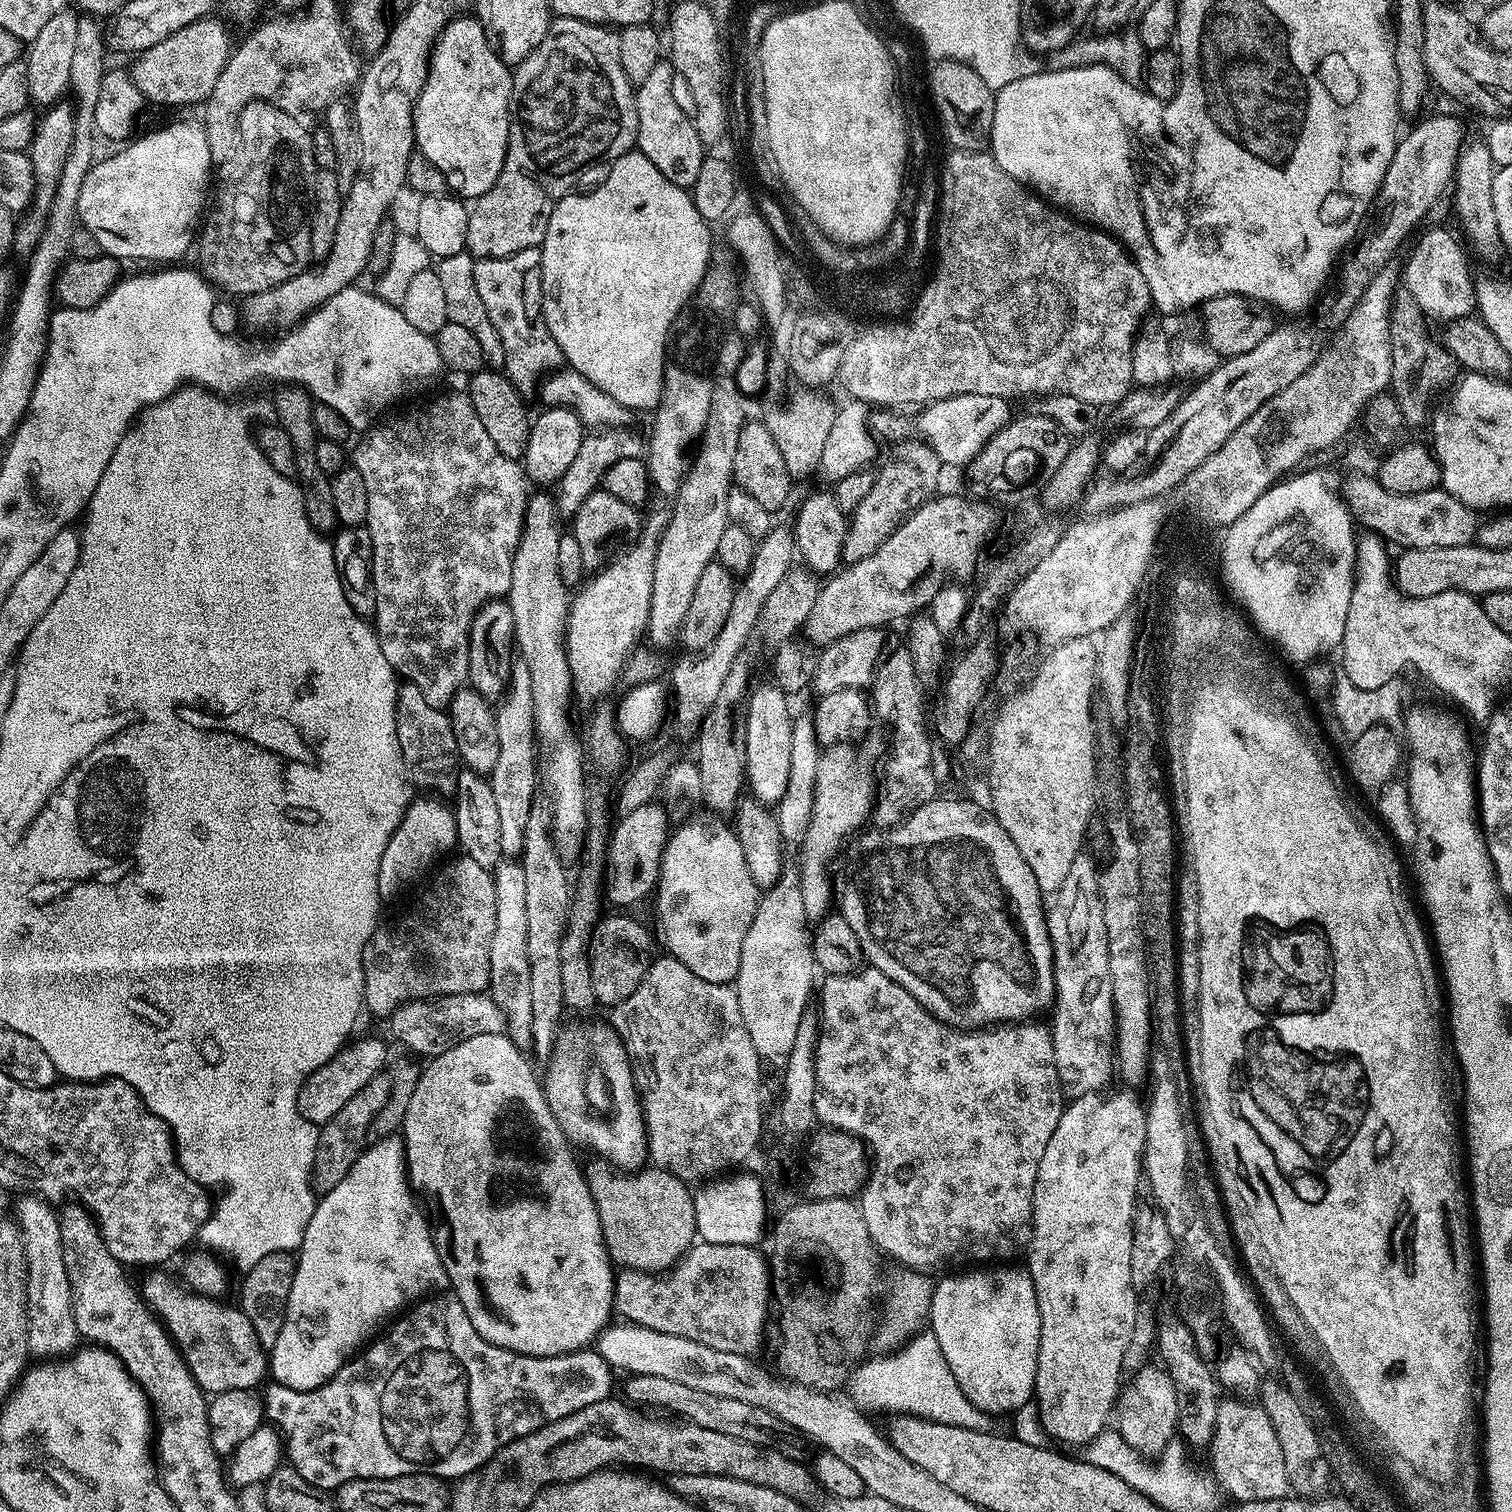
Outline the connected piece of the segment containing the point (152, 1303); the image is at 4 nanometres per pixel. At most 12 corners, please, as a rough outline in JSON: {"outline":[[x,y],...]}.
{"outline":[[160,1271],[138,1291],[205,1394],[270,1360],[240,1307]]}

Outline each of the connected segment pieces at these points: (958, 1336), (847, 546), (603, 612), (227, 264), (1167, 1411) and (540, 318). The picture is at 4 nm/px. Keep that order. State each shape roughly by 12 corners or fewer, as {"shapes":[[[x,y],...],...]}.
{"shapes":[[[1025,1267],[939,1280],[930,1331],[992,1416],[1036,1388],[1041,1312]],[[900,443],[851,513],[841,556],[870,556],[939,491],[944,465]],[[667,511],[571,597],[572,691],[592,705],[645,635]],[[242,110],[194,244],[253,296],[309,267],[314,146],[293,113]],[[1159,1366],[1138,1369],[1114,1408],[1145,1458],[1173,1443],[1178,1398]],[[539,247],[476,260],[474,286],[521,394],[565,363]]]}

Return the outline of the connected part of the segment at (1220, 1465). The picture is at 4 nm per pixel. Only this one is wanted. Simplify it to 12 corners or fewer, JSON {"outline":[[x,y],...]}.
{"outline":[[1221,1399],[1211,1475],[1233,1501],[1289,1495],[1259,1403]]}

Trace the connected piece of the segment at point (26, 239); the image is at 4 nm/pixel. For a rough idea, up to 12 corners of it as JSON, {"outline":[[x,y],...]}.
{"outline":[[57,102],[26,151],[32,203],[15,221],[13,253],[38,246],[74,141],[75,109]]}

